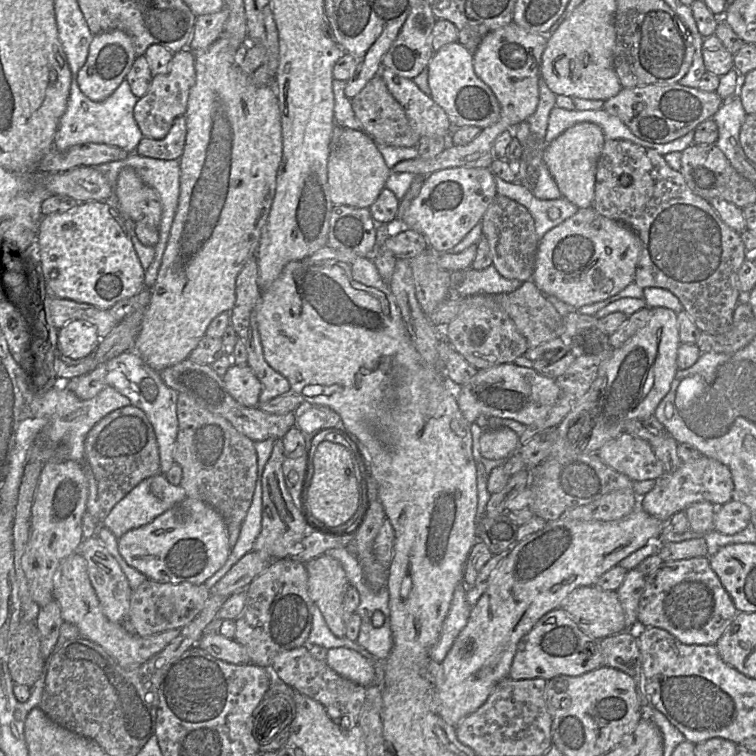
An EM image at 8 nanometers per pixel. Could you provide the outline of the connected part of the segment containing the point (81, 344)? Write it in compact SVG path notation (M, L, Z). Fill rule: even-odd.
M82 319L71 320L48 335L54 351L71 359L90 355L101 340L95 326Z

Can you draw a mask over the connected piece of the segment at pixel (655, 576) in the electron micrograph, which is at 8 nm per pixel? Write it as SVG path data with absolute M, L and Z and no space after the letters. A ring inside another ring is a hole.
M709 557L663 561L646 576L641 595L638 627L661 628L686 645L714 645L732 623L738 611L710 566Z

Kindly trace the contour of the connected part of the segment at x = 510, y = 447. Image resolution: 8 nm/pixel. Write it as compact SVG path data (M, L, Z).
M508 427L487 429L480 438L481 455L489 460L507 458L518 451L519 436Z

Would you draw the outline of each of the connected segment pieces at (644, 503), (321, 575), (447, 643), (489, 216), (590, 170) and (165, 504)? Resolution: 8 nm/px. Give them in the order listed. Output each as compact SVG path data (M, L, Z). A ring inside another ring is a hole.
M707 456L683 462L672 473L663 473L656 479L654 488L644 496L638 498L638 505L649 515L668 522L671 516L684 511L689 505L696 502L710 502L716 507L732 500L734 483L729 468L721 462Z
M328 554L315 557L306 563L308 593L320 609L329 629L337 637L344 637L343 601L350 586L340 562Z
M464 582L456 586L440 637L430 650L430 658L440 664L468 622L472 607L466 601L467 590L468 587Z
M497 194L481 221L482 236L488 241L492 265L499 274L506 279L521 282L532 280L539 240L529 210L518 202Z
M581 122L565 130L551 143L546 144L543 162L554 178L562 197L579 209L592 207L596 169L606 138L600 126Z
M159 473L142 480L117 502L103 520L103 526L119 538L129 530L150 523L186 497L180 485L169 483L165 474ZM152 483L162 486L161 496L152 494Z

